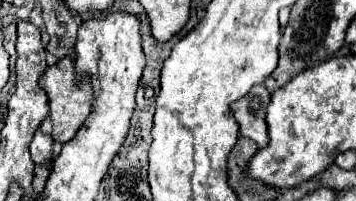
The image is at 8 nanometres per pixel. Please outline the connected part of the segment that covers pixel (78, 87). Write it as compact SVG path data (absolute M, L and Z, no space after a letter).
M65 56L59 60L57 66L47 68L47 72L41 78L41 86L49 96L49 106L51 106L49 116L53 120L53 132L51 132L53 140L59 140L59 142L71 140L77 134L77 130L81 128L81 124L85 122L87 112L91 112L93 102L95 102L95 94L91 90L91 76L89 74L79 76L75 72L75 60Z

